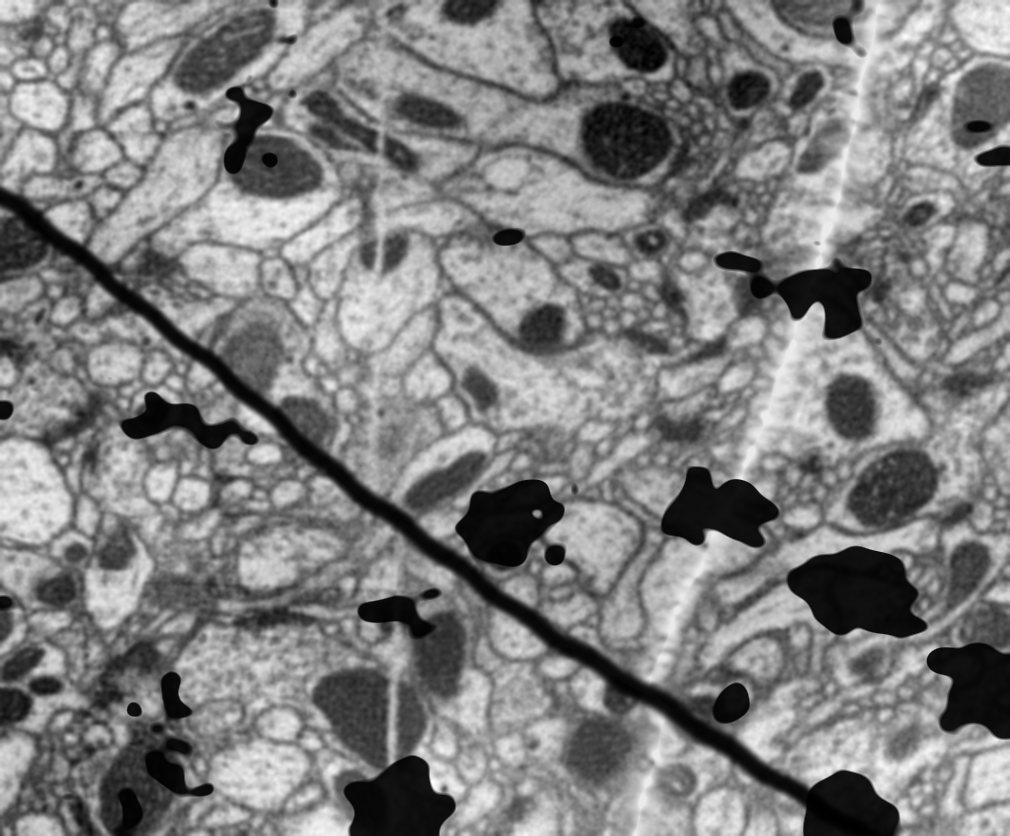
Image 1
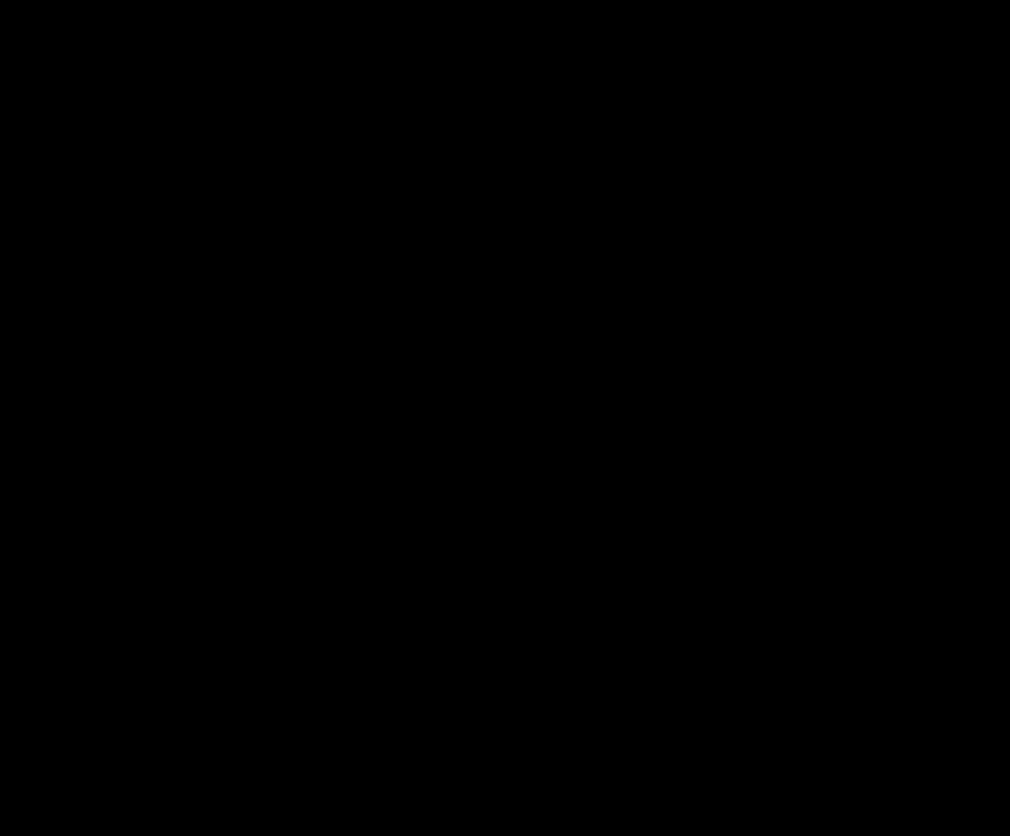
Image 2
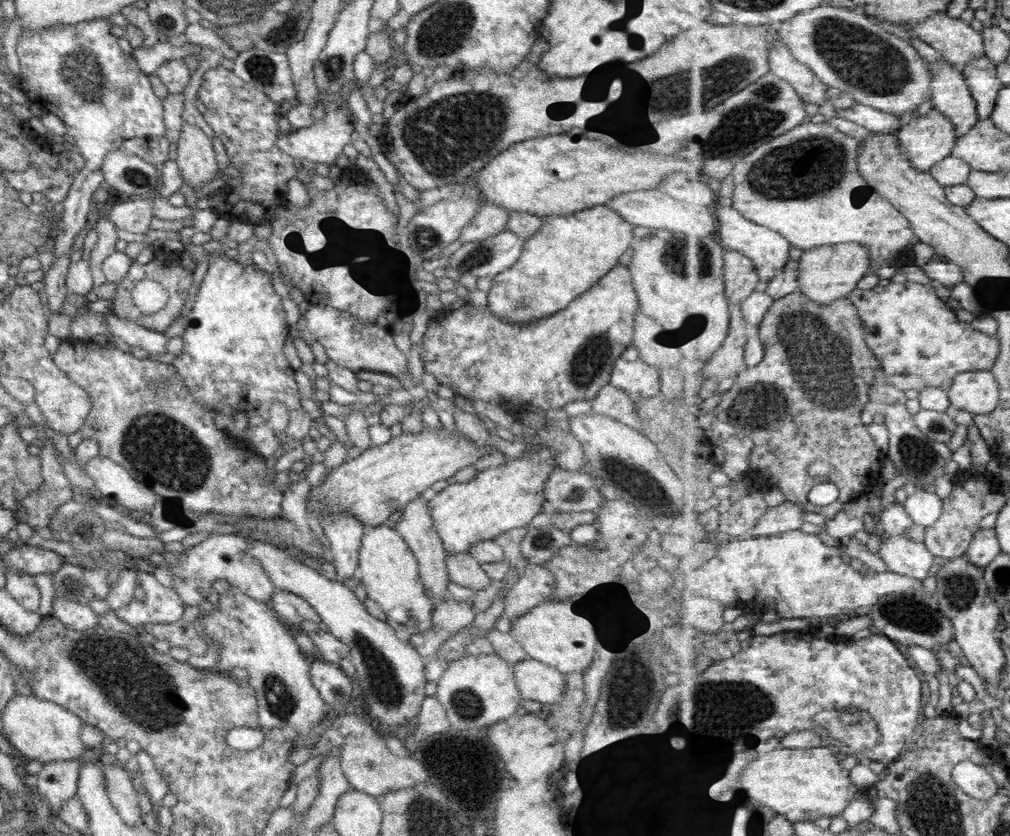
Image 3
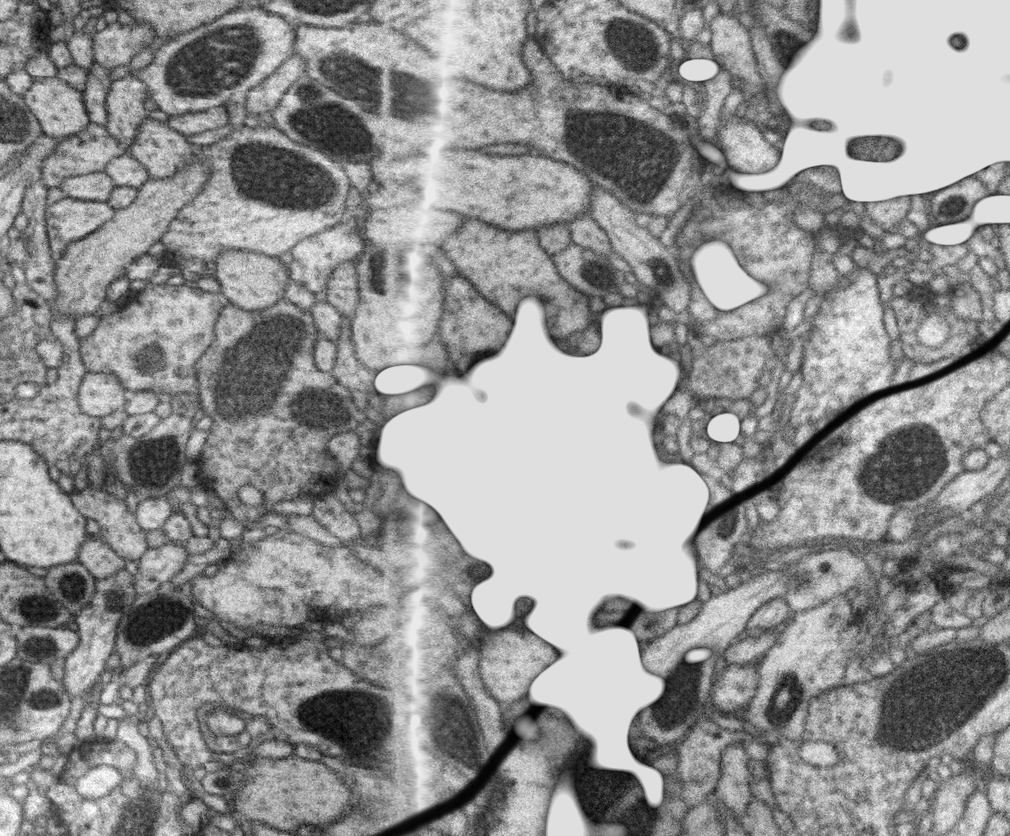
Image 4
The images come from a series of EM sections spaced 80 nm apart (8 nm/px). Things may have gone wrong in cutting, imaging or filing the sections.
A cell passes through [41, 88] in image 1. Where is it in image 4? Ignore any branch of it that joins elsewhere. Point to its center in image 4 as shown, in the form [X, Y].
[59, 109]

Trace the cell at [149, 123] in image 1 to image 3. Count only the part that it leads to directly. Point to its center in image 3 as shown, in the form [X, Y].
[932, 138]

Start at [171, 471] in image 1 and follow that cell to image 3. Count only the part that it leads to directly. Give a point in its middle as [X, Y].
[925, 508]

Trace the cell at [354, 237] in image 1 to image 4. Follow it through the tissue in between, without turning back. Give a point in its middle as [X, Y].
[340, 288]

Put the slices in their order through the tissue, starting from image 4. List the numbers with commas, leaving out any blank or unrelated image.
4, 3, 1

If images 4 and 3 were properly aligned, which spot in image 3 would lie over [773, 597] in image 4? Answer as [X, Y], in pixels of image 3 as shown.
[289, 585]

